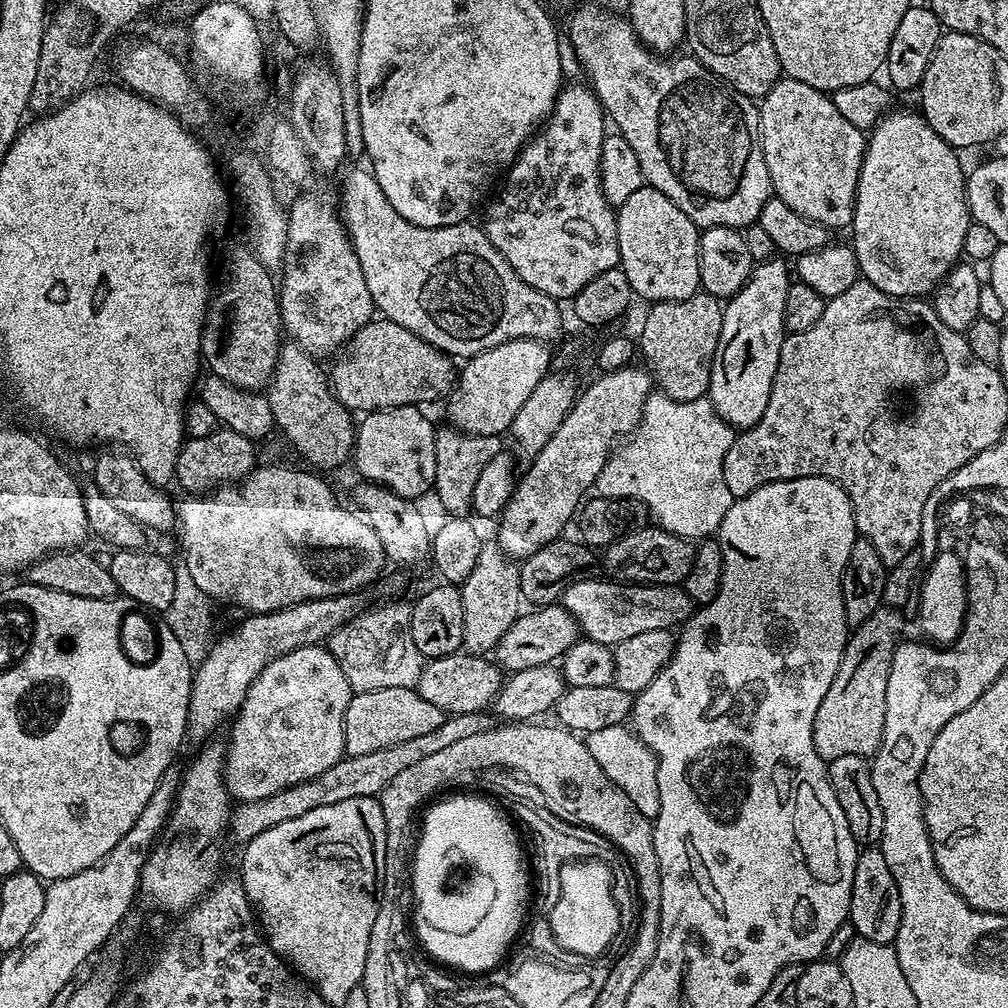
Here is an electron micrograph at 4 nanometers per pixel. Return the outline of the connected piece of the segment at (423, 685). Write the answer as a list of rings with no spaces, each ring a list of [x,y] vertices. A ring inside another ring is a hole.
[[[461,650],[428,660],[414,687],[422,698],[426,698],[426,702],[433,703],[438,706],[438,710],[446,714],[451,708],[468,708],[472,712],[483,712],[495,701],[505,679],[500,665],[487,655]]]

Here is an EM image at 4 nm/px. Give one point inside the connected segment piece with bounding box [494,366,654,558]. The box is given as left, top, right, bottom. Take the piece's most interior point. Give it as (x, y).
(546, 497)

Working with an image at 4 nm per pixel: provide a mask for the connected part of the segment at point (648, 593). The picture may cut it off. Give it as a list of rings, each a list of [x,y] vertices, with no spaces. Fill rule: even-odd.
[[[581,578],[569,586],[562,607],[576,619],[581,633],[594,642],[615,646],[648,630],[675,629],[692,617],[694,601],[683,586],[674,584],[625,584],[611,578]]]

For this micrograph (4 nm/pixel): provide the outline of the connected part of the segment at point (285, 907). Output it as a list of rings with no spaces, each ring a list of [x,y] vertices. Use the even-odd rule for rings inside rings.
[[[374,796],[346,798],[342,802],[334,802],[334,806],[318,806],[318,810],[310,810],[310,814],[302,814],[302,818],[290,818],[290,822],[278,822],[278,826],[270,826],[270,830],[262,830],[258,838],[243,845],[242,852],[244,852],[244,857],[240,860],[238,879],[242,882],[246,898],[258,917],[259,927],[268,945],[280,955],[280,959],[301,980],[311,984],[323,1000],[330,1002],[333,1006],[344,1005],[346,994],[350,994],[350,990],[359,988],[364,983],[370,930],[374,930],[374,918],[378,918],[382,885],[386,880],[386,818],[382,818],[382,806],[379,799]]]

